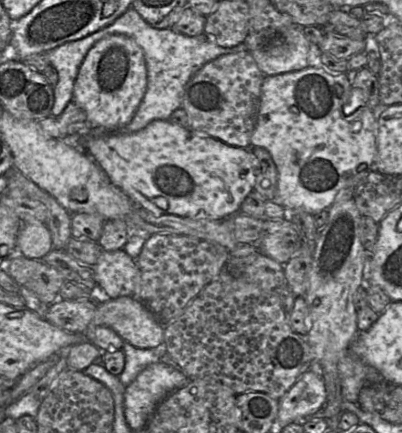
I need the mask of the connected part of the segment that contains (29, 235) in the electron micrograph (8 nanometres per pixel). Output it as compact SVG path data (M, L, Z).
M23 223L17 236L16 247L27 258L41 259L52 249L50 230L44 223Z

